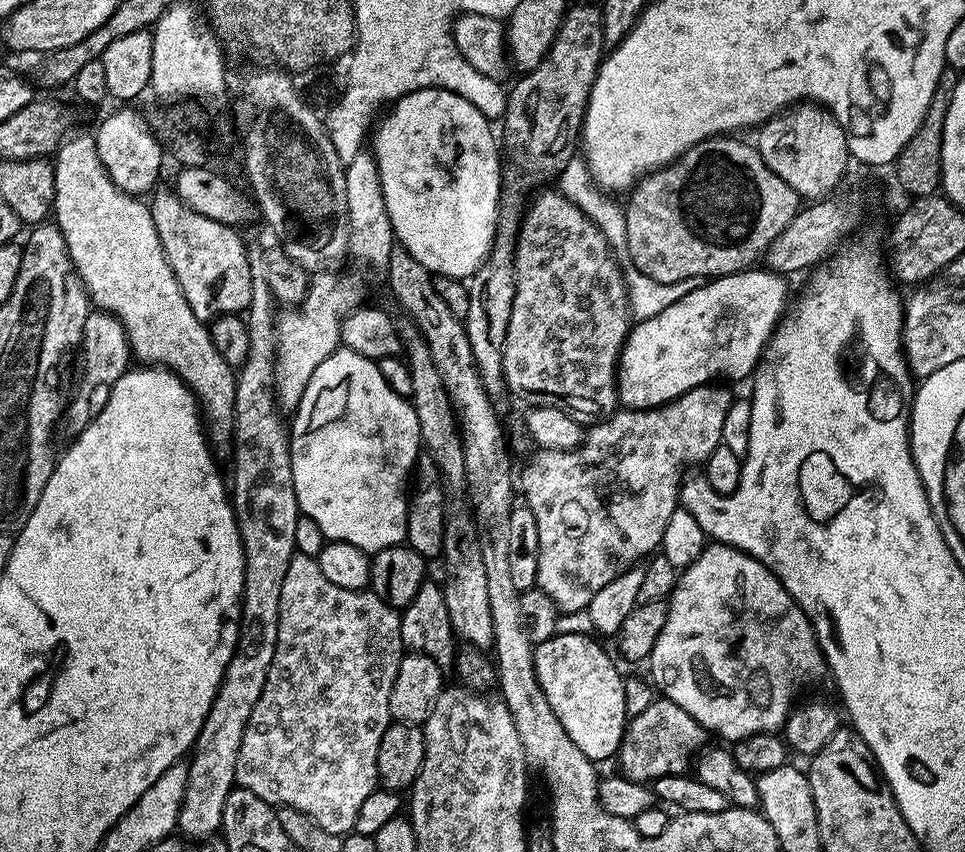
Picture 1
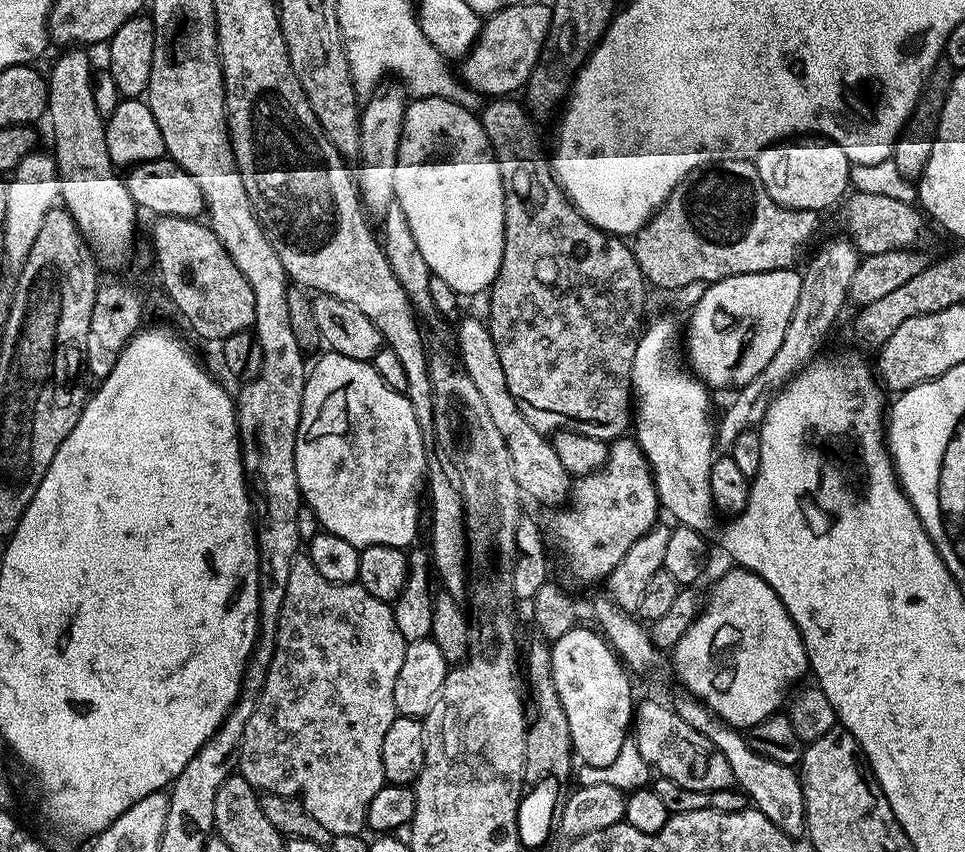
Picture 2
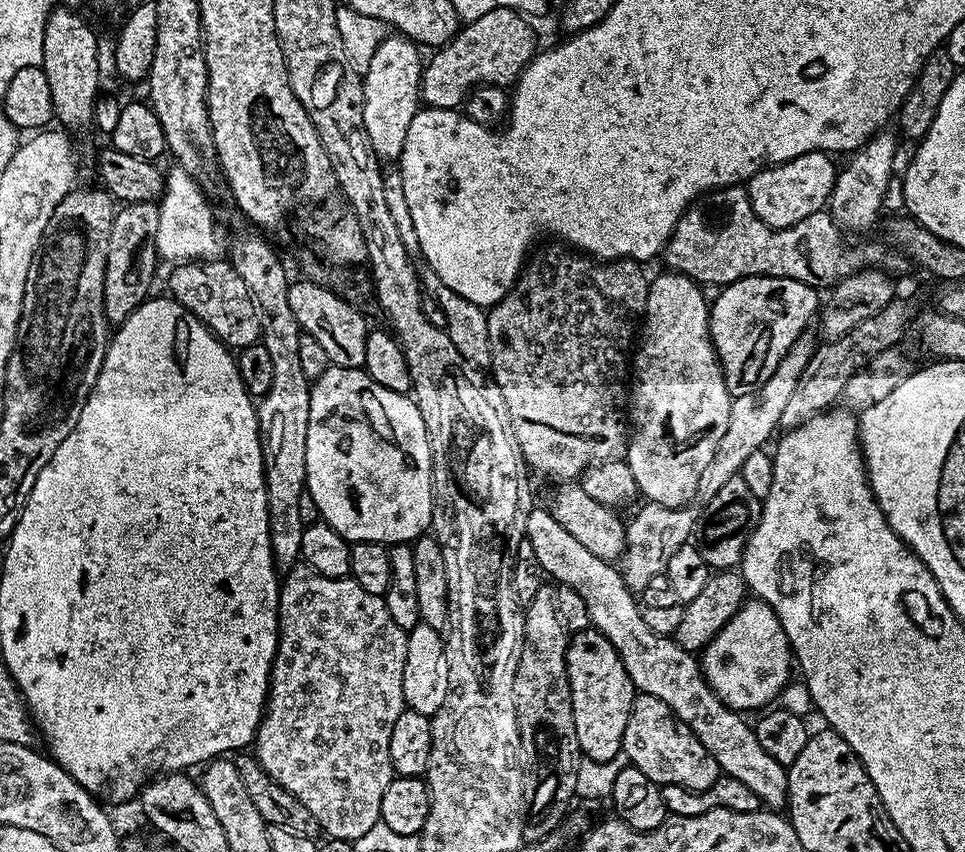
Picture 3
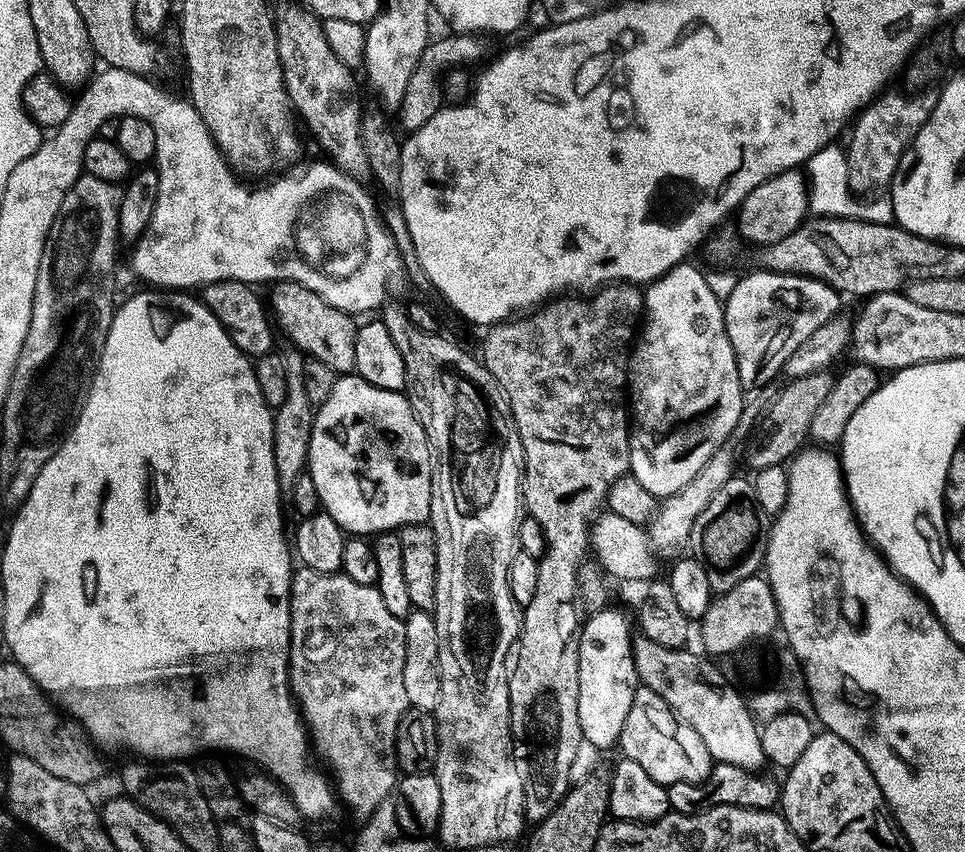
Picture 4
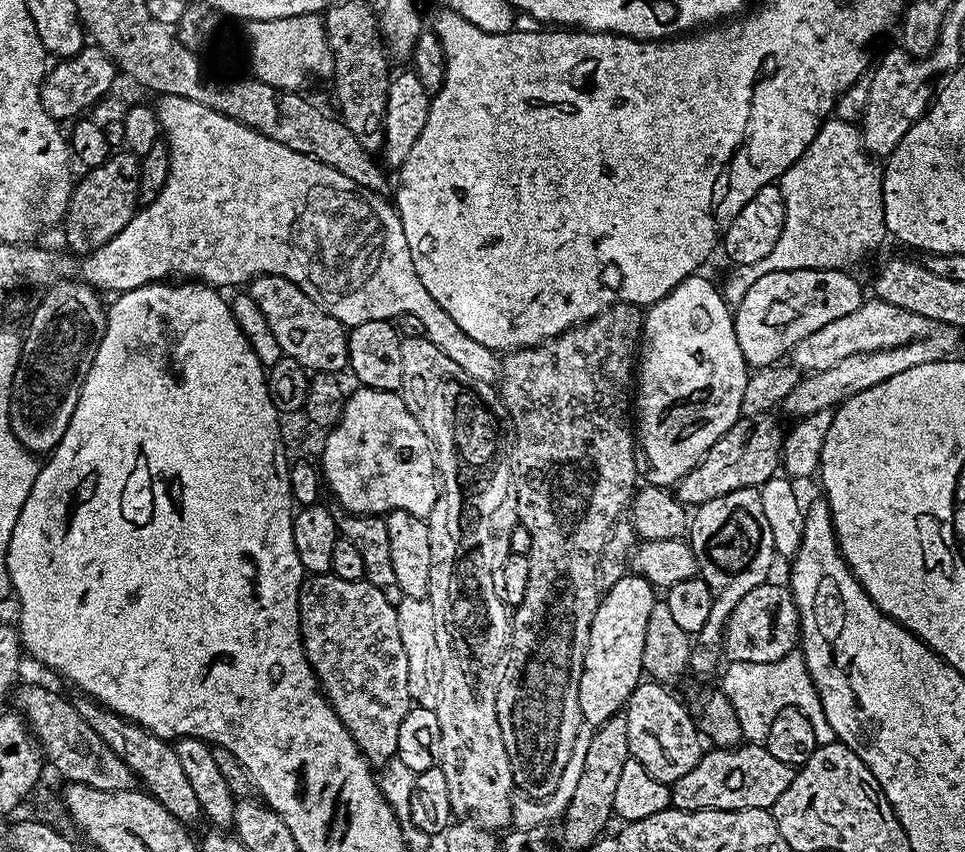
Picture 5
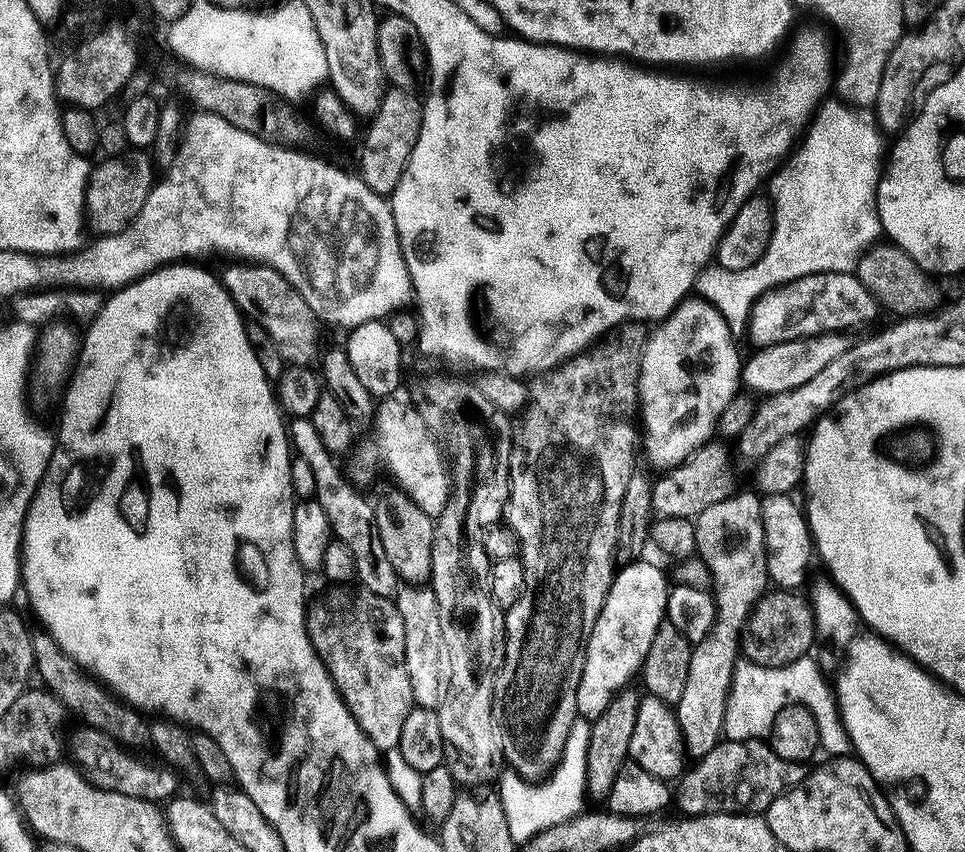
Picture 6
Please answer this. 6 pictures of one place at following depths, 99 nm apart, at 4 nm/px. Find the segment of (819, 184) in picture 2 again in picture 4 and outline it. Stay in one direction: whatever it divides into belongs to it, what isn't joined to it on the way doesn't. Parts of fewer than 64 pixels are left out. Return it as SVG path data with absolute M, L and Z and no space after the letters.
M789 170L778 174L774 178L770 178L766 182L762 182L762 186L754 186L748 190L748 196L745 198L738 211L735 213L734 225L735 231L738 233L739 239L744 240L748 244L760 244L759 246L770 246L774 242L778 242L782 238L789 236L794 229L800 227L809 215L808 210L808 181L805 173L800 170Z

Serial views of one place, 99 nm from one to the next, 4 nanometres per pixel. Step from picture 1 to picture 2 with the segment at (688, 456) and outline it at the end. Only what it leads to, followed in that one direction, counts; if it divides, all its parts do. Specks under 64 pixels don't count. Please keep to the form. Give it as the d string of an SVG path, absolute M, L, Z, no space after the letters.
M632 438L613 440L608 444L607 465L588 476L579 477L571 485L571 502L569 508L564 506L553 511L556 513L547 531L554 548L556 543L557 550L564 555L573 578L584 584L607 581L614 566L622 562L626 550L630 550L642 534L656 527L656 515L662 512L652 468L639 444Z

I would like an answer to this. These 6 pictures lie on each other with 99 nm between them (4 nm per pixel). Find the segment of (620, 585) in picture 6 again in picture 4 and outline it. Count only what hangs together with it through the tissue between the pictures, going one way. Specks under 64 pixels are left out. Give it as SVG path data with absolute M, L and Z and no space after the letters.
M607 606L589 615L586 626L578 632L578 720L580 734L596 748L615 749L620 743L622 724L630 714L630 702L638 687L638 677L632 642L634 632L628 629L628 620L613 606Z

